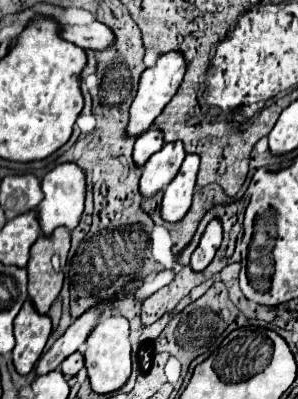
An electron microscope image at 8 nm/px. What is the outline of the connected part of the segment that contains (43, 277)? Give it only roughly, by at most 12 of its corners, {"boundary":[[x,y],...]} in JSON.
{"boundary":[[55,228],[39,236],[27,262],[29,298],[37,312],[49,312],[59,296],[63,272],[51,256],[71,246],[71,232]]}

